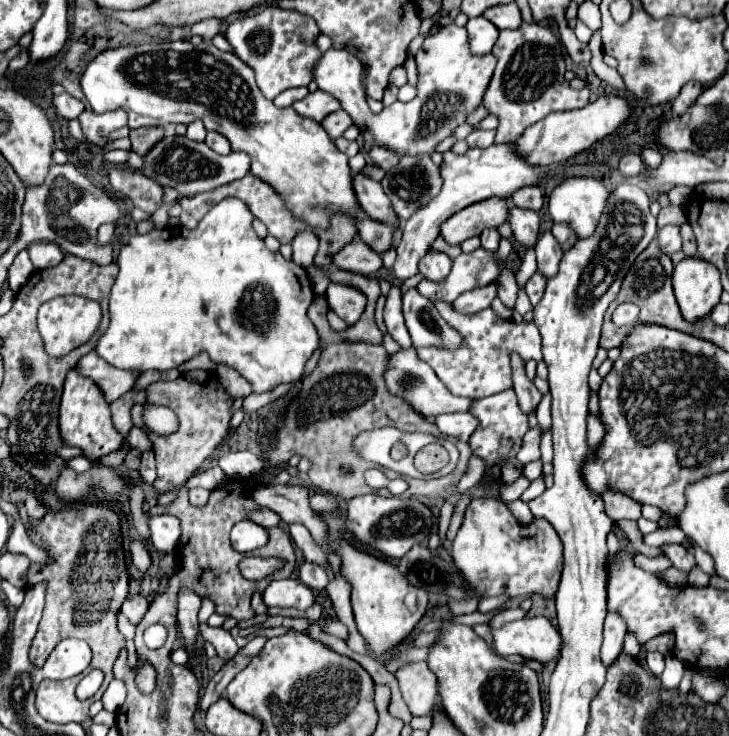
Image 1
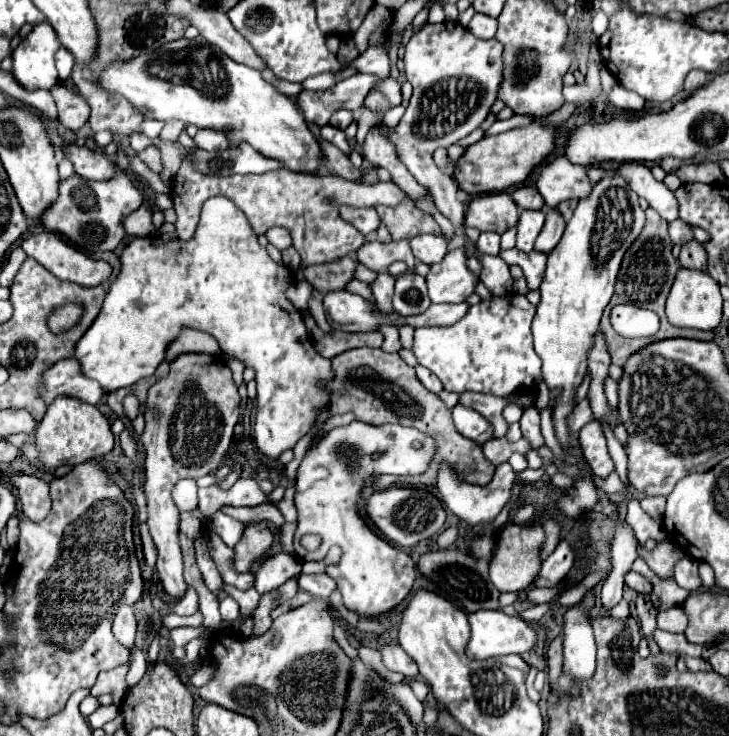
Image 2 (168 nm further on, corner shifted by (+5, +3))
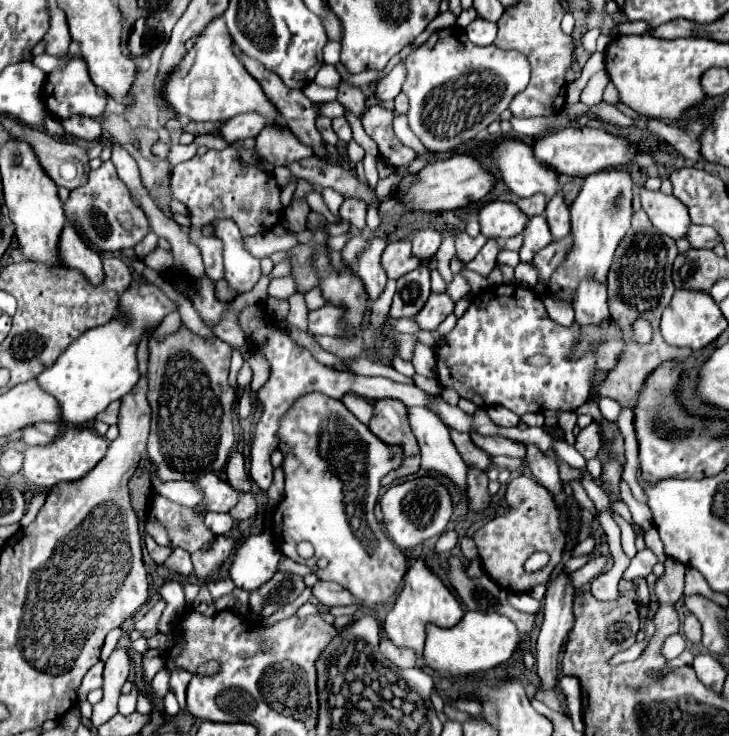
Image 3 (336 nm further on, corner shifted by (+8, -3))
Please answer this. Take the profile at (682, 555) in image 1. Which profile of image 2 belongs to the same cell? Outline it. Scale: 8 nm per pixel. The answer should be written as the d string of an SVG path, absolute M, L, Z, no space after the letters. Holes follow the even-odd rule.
M683 557L679 561L679 565L675 565L675 581L679 587L687 589L687 591L699 591L703 587L701 579L699 579L699 571L697 571L699 563L691 557Z

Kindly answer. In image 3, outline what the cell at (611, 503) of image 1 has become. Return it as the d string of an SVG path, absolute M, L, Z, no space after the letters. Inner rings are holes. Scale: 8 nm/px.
M590 423L586 429L582 429L576 437L576 443L574 447L582 453L582 457L586 461L590 459L596 459L598 451L600 451L600 437L598 437L598 427L596 423Z

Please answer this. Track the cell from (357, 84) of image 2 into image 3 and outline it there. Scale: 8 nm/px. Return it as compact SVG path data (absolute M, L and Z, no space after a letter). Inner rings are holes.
M396 65L390 73L386 73L384 77L378 79L372 95L378 99L378 101L392 101L396 99L396 95L400 93L400 87L404 83L404 65Z

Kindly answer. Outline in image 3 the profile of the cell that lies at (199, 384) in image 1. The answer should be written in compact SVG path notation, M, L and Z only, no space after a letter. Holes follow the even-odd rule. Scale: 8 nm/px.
M182 327L176 335L162 343L150 341L148 367L148 403L152 407L152 427L148 439L148 457L160 481L194 479L204 471L222 471L234 447L234 425L230 423L232 405L236 401L234 389L228 385L232 347L220 339L202 339Z

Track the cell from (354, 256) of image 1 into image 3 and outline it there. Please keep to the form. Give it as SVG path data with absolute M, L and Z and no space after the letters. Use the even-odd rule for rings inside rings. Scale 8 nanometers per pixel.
M392 241L382 251L382 267L390 279L400 279L420 265L420 259L412 257L410 241Z

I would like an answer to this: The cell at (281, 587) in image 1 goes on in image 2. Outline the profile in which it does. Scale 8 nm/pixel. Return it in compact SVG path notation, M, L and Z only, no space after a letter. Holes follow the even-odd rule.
M277 553L277 555L263 559L259 567L253 571L253 577L255 577L253 587L263 595L271 589L277 589L279 585L283 585L283 581L299 573L301 573L299 557Z

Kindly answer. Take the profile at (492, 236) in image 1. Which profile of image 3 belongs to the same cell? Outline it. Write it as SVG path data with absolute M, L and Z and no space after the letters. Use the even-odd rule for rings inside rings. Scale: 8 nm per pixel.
M490 239L490 241L480 249L480 253L476 255L476 259L472 259L472 261L466 265L466 269L472 269L472 271L476 271L476 273L480 273L480 275L486 277L486 275L494 269L498 251L500 251L498 241L492 241L492 239Z

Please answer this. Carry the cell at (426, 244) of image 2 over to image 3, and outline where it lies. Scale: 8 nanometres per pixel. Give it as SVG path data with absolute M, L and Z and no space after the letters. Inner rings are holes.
M422 229L412 237L412 255L422 261L430 261L440 247L440 233L434 229Z

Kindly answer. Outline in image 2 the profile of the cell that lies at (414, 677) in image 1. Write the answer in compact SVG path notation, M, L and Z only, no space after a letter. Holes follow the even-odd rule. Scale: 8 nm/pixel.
M383 643L381 649L379 649L381 657L383 657L383 665L389 669L389 671L399 671L407 677L407 681L413 681L417 679L419 671L417 671L417 665L415 661L401 649L399 643Z

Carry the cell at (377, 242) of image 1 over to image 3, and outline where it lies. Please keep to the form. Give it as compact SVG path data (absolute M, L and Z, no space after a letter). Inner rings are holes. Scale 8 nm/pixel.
M346 199L340 207L340 217L350 223L352 229L364 231L366 229L366 203L360 199Z

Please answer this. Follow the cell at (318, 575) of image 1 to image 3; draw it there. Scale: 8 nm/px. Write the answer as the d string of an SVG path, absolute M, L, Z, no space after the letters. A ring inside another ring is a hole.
M318 581L312 587L312 597L318 599L322 607L334 607L334 605L350 605L356 603L356 599L338 583L328 583L328 581Z

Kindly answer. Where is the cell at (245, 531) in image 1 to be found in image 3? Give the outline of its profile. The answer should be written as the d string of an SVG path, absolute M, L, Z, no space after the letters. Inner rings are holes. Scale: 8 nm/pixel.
M208 513L206 515L206 527L214 533L214 535L224 535L232 529L234 521L228 513Z

